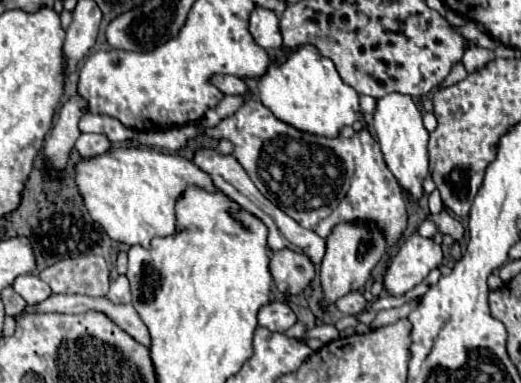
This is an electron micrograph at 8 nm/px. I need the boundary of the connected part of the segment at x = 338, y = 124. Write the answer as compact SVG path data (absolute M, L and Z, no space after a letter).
M301 46L293 52L285 64L271 64L259 82L259 98L281 122L305 134L317 134L323 138L337 138L347 124L363 120L357 92L343 84L333 62L323 58L313 46Z

